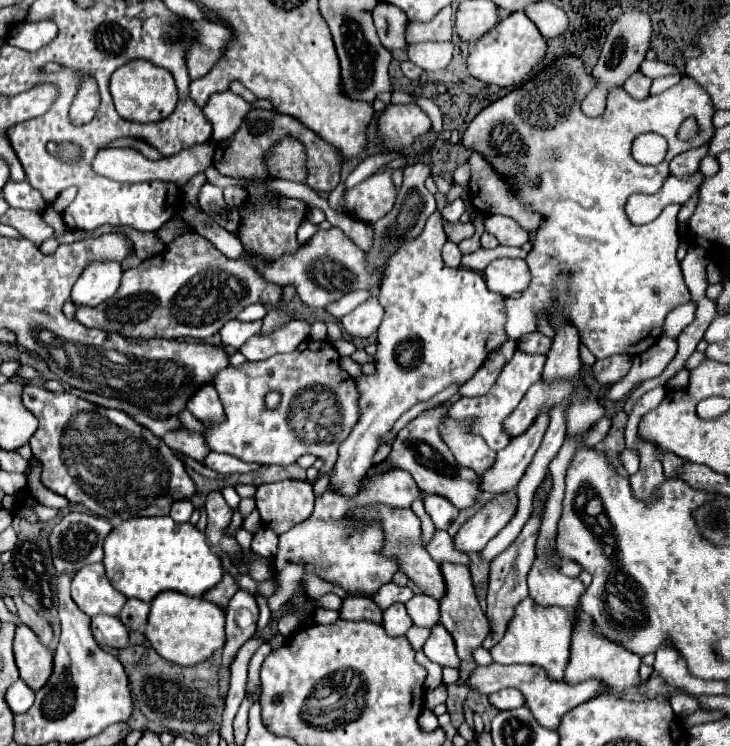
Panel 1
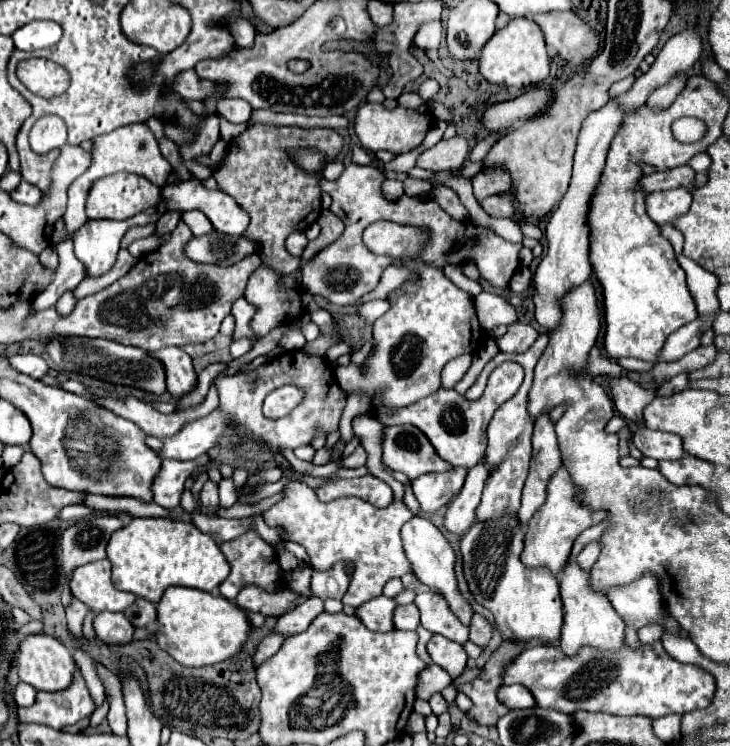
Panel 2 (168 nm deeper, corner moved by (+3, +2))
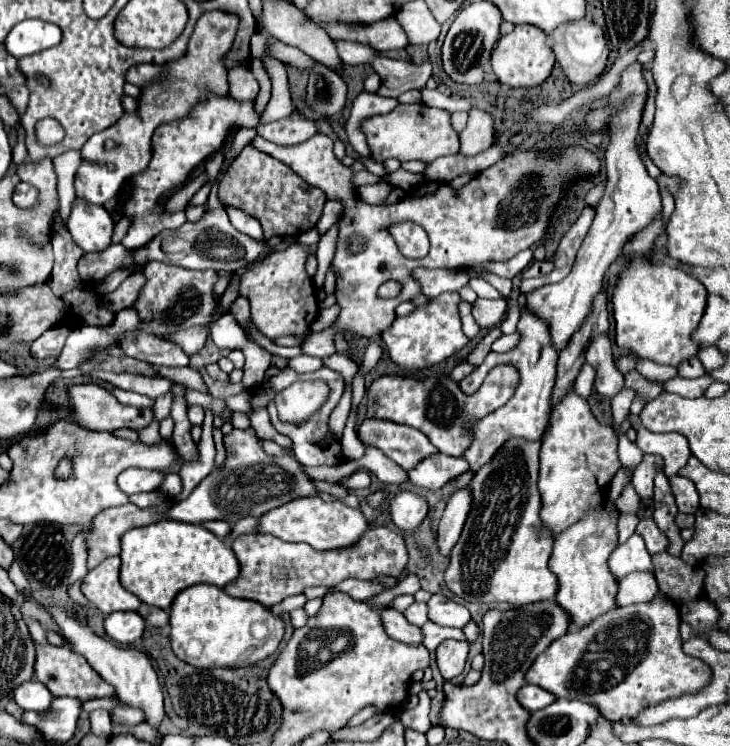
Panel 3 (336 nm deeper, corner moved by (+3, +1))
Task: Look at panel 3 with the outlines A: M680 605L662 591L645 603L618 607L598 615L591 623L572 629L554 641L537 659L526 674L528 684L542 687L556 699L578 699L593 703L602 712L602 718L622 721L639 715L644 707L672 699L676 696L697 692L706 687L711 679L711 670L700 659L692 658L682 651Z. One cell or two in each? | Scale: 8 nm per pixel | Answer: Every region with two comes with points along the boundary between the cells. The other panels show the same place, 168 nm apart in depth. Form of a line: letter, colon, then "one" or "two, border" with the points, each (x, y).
A: one

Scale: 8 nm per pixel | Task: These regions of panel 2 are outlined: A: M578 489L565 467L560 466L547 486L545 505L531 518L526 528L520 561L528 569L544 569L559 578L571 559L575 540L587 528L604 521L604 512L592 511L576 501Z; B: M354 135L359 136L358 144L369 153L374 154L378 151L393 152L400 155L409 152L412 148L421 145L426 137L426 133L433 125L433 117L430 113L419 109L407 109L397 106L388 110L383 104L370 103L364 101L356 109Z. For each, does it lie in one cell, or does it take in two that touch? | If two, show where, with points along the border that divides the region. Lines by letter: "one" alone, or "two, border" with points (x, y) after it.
A: one
B: one

